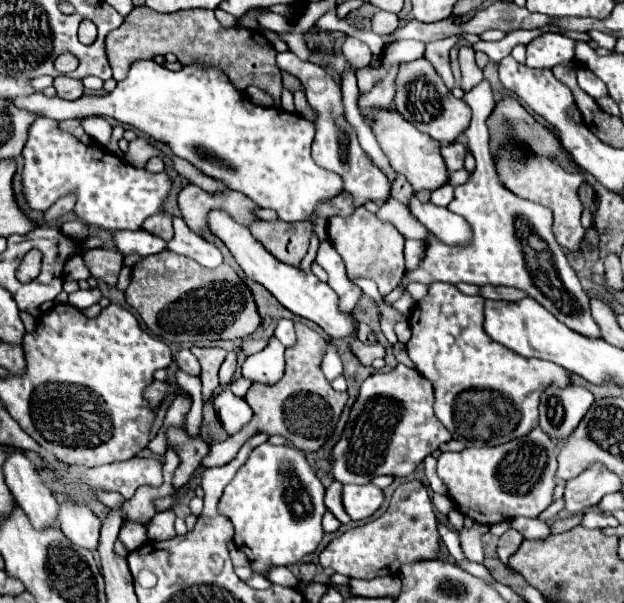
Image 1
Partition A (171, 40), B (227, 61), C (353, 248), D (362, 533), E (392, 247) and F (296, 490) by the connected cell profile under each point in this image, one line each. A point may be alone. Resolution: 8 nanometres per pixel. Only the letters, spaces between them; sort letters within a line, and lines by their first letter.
A B
C E
D
F

